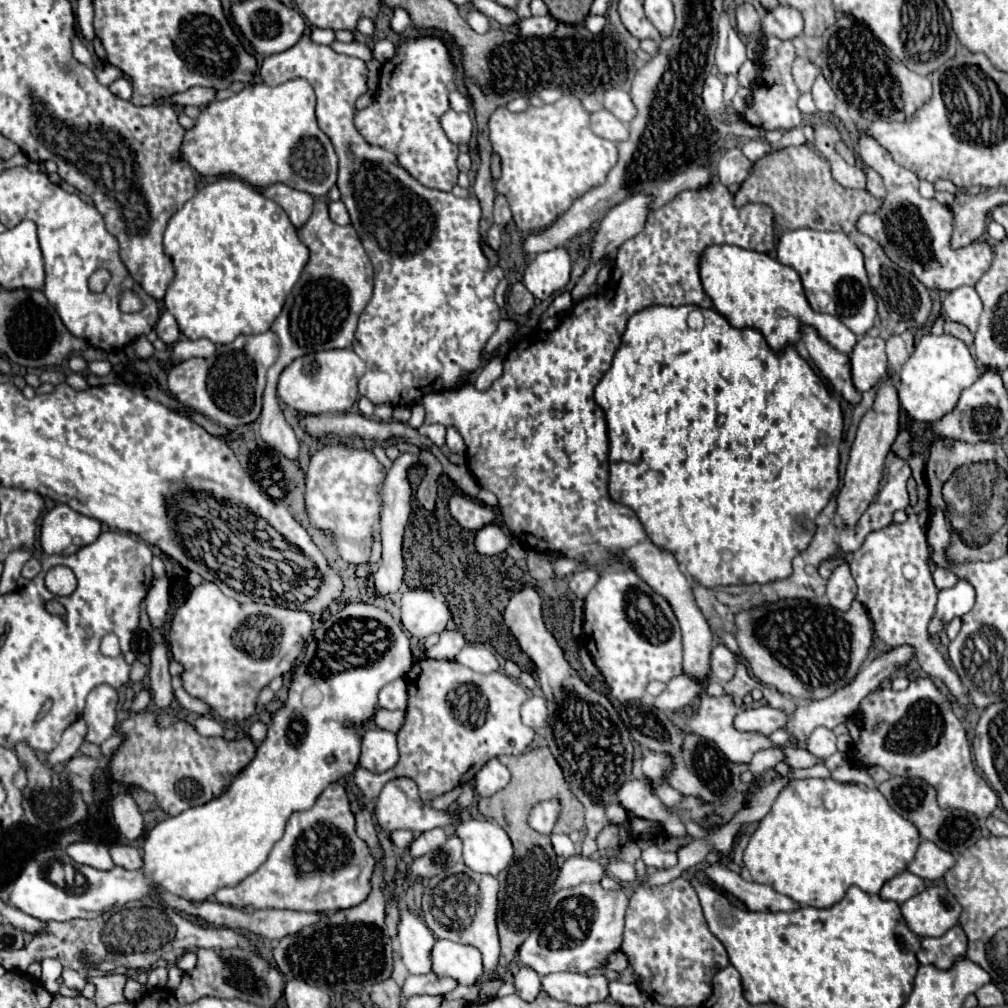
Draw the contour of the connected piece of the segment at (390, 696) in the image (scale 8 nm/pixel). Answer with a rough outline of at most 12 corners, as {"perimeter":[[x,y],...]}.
{"perimeter":[[394,680],[380,690],[378,706],[406,710],[406,682]]}

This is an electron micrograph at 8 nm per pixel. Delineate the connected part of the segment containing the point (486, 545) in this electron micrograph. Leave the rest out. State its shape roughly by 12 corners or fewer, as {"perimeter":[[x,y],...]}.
{"perimeter":[[494,522],[476,532],[476,550],[500,554],[510,544]]}

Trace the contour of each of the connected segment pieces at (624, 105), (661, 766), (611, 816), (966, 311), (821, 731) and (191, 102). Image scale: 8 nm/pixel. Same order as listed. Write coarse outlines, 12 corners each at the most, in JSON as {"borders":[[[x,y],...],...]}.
{"borders":[[[618,88],[604,94],[604,108],[622,122],[636,116],[630,94]],[[644,754],[642,772],[656,786],[666,778],[670,758],[666,754]],[[604,804],[612,824],[622,824],[628,814],[620,804]],[[972,286],[948,292],[942,308],[950,320],[976,332],[982,300]],[[816,728],[806,748],[818,758],[836,752],[836,736]],[[188,88],[170,96],[172,104],[204,106],[214,100],[212,88]]]}

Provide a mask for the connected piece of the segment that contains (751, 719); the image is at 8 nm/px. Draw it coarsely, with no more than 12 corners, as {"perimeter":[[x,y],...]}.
{"perimeter":[[762,706],[742,710],[734,726],[772,734],[788,722],[784,710]]}

